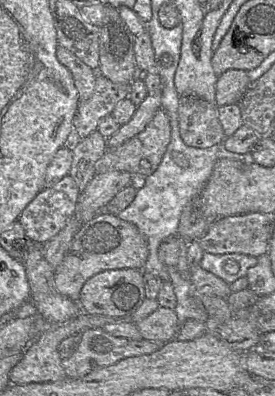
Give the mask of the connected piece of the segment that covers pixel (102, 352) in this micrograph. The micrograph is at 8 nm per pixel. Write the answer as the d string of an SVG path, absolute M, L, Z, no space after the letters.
M102 328L88 329L81 333L76 351L62 359L62 367L69 378L81 378L94 370L114 365L133 356L151 354L165 343L146 339L132 340L115 337Z

